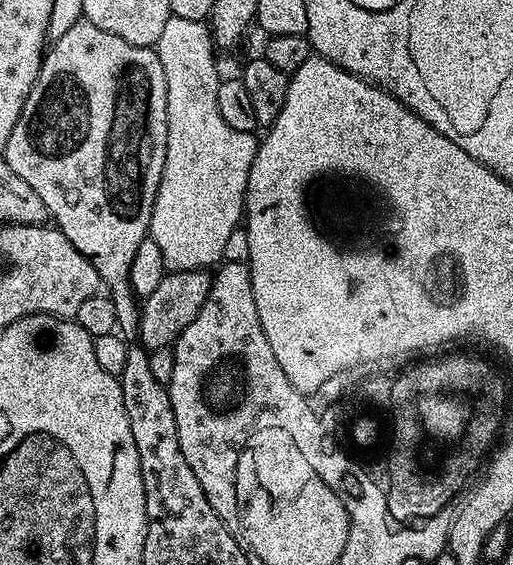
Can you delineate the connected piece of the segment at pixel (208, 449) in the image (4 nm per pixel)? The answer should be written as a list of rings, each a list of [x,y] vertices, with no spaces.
[[[246,263],[227,264],[219,273],[214,273],[205,304],[201,306],[197,318],[193,318],[193,322],[185,326],[173,347],[175,365],[169,391],[173,414],[177,418],[181,454],[185,454],[189,470],[197,474],[197,482],[201,482],[201,490],[205,490],[209,506],[213,506],[213,510],[227,525],[238,525],[235,471],[238,456],[251,436],[247,431],[247,424],[255,424],[255,416],[263,412],[263,404],[271,404],[271,400],[275,400],[275,392],[291,392],[293,388],[288,377],[283,380],[285,370],[281,370],[277,358],[273,358],[273,346],[269,346],[269,338],[265,338],[265,330],[261,330],[261,318],[257,318],[257,302],[253,302],[251,269]]]

